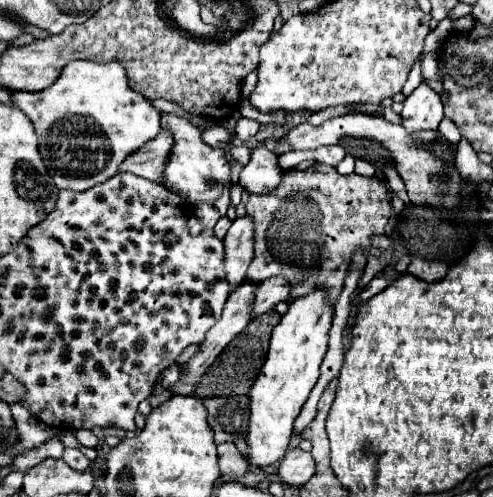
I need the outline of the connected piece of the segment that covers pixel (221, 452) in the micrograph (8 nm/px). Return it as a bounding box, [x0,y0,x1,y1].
[218,442,248,476]

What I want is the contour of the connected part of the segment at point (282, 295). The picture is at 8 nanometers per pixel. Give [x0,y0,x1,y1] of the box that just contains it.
[252,276,290,318]

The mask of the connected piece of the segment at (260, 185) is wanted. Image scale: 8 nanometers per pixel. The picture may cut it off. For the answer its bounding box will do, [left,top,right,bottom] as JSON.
[238,146,284,194]

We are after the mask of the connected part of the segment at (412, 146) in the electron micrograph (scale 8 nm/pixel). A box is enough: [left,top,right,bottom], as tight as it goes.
[284,112,462,210]

